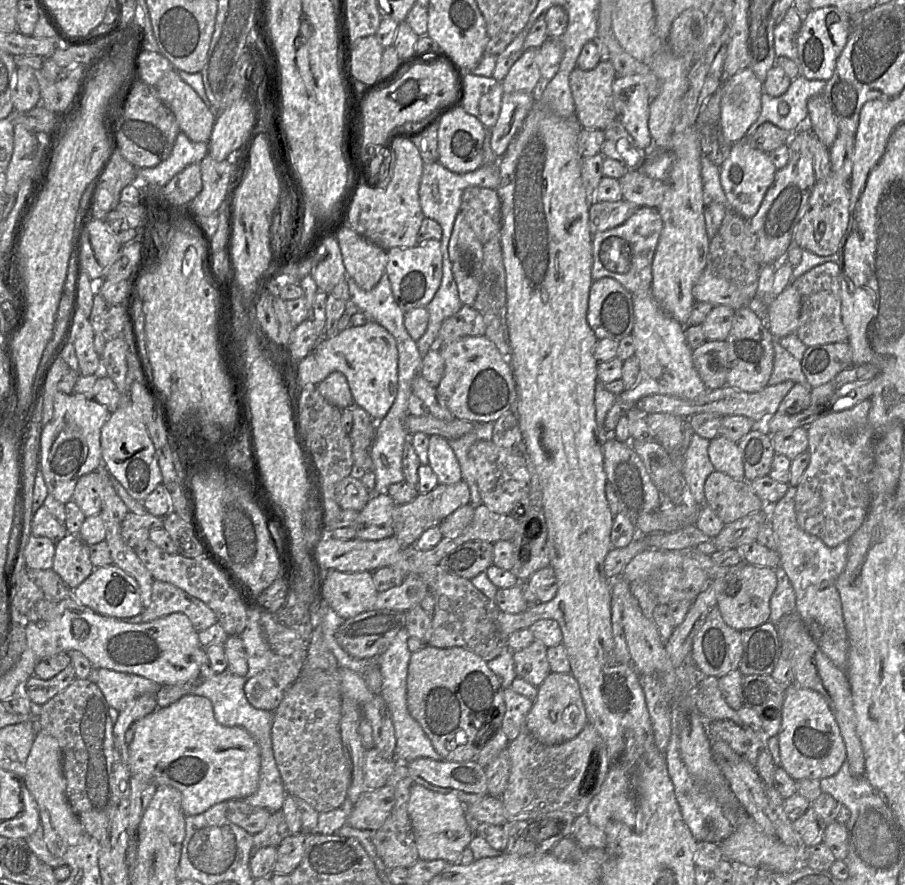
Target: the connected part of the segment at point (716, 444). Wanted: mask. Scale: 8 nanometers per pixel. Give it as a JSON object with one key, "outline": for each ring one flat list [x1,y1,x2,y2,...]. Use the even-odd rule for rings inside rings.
{"outline":[[718,435,710,440,708,456,716,471,736,480,745,479,742,453,737,443]]}

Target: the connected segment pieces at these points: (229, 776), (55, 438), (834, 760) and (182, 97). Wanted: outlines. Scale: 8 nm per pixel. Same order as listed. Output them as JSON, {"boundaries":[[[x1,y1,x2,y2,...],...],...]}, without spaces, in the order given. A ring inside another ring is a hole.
{"boundaries":[[[185,695,136,721,128,752,131,776,142,775,179,790,186,816,203,813,222,801,243,800,258,789,259,746,246,729,218,723,211,701,204,696]],[[57,392,53,416,43,427,40,441,40,468,48,493,65,504,71,501,78,479,95,471,101,463,101,429,111,412,102,404,80,393]],[[796,684,786,688,777,735,781,767,794,779,822,779,835,775,847,760,840,728,824,697]],[[176,69,170,70,154,87,159,98,173,112,181,132,193,142,210,140,216,118,194,89,181,79]]]}

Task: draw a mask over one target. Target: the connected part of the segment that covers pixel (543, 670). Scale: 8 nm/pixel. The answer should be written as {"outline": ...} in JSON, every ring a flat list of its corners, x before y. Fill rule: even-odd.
{"outline":[[538,640,522,650,514,651,513,660,517,677,537,688,551,672,547,647]]}

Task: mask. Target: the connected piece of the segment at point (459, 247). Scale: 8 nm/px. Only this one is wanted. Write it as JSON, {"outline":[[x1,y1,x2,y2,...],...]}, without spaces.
{"outline":[[460,212,454,222,448,254,459,299,463,305,473,307,481,281,483,244]]}

